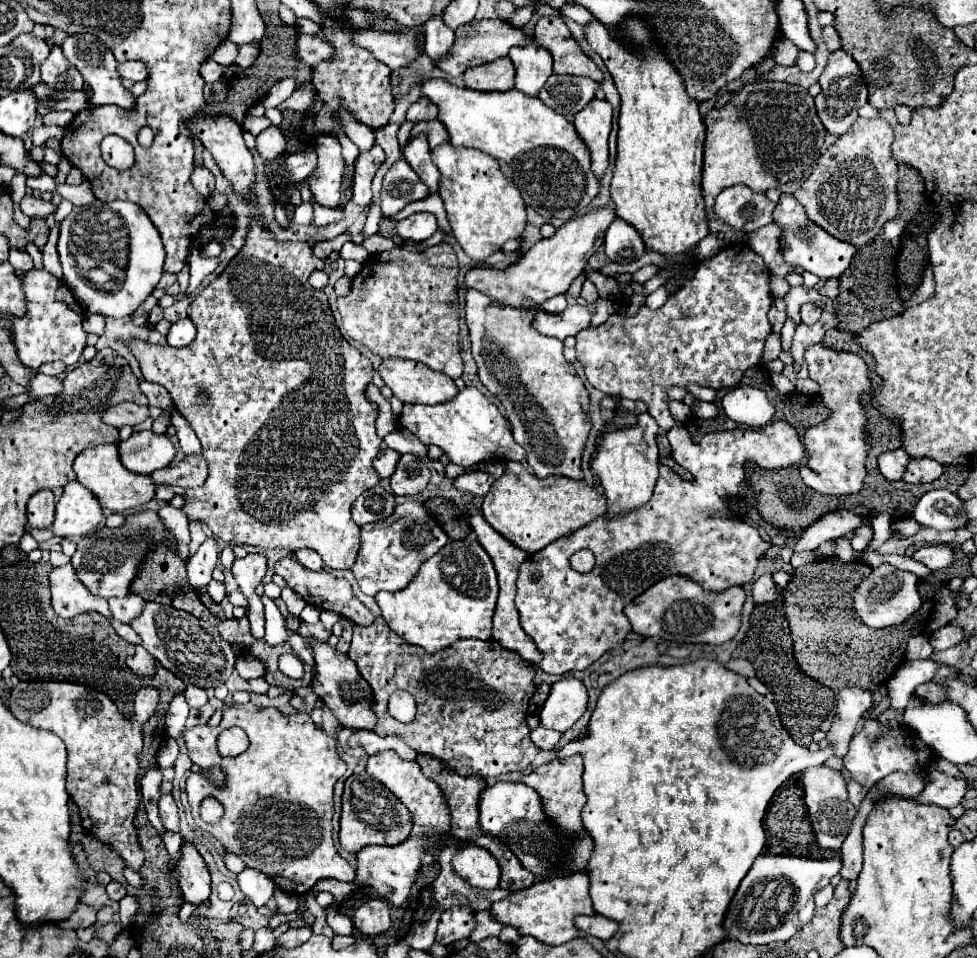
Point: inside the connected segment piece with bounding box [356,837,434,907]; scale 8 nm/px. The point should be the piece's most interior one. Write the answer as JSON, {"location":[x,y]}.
{"location":[391,871]}

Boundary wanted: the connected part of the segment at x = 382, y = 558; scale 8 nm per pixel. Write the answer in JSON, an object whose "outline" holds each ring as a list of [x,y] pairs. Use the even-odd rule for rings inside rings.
{"outline":[[[422,499],[412,501],[412,515],[400,517],[394,523],[370,523],[360,527],[362,545],[352,567],[352,573],[360,585],[360,591],[374,597],[380,591],[400,591],[404,589],[418,573],[420,565],[436,555],[446,543],[448,535],[436,523]]]}

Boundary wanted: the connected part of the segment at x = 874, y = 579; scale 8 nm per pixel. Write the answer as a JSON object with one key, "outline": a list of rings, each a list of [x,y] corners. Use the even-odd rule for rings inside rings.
{"outline":[[[880,565],[872,569],[870,577],[860,583],[860,587],[854,591],[852,597],[854,597],[854,609],[858,611],[860,619],[870,627],[898,625],[914,611],[918,611],[922,605],[922,599],[918,595],[918,577],[914,573],[900,571],[892,565]]]}

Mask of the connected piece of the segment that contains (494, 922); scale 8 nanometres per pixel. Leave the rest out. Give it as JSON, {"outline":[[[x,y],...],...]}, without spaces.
{"outline":[[[476,911],[476,919],[478,919],[478,929],[474,931],[474,935],[470,935],[470,941],[498,937],[500,931],[504,929],[504,925],[490,911]]]}

